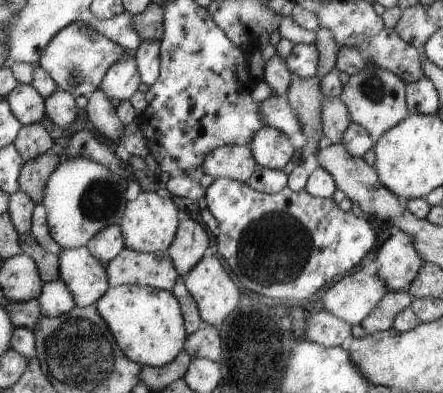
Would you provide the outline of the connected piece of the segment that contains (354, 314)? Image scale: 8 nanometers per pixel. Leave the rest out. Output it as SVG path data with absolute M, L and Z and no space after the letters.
M369 264L366 268L352 272L348 276L344 276L340 282L336 282L334 286L330 286L322 296L323 310L328 310L330 314L342 318L348 324L360 325L360 322L363 322L364 318L372 313L372 310L380 304L388 292L388 288L384 286L384 282L380 280L375 269L378 269L378 265L372 267Z

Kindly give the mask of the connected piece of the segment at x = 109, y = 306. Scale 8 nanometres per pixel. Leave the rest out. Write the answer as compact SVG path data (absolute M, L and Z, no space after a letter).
M111 286L95 303L108 329L124 355L133 362L159 368L170 364L186 349L187 334L180 302L172 292L150 286Z

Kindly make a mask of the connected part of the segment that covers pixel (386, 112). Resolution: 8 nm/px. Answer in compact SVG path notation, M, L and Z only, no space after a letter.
M365 62L364 68L358 74L350 76L338 98L348 108L350 121L362 126L374 143L410 114L404 80L398 78L392 70L382 70L368 62Z

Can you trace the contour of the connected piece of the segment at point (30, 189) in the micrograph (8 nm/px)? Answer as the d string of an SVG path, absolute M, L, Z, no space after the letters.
M46 152L40 154L39 158L28 160L23 166L22 174L19 176L19 190L24 190L24 193L34 202L35 206L43 202L48 178L60 166L61 160L62 158L56 154Z

